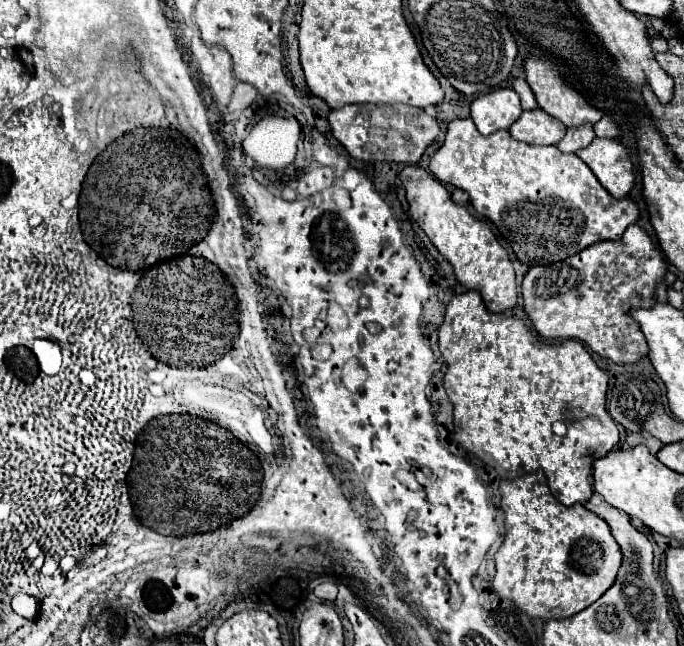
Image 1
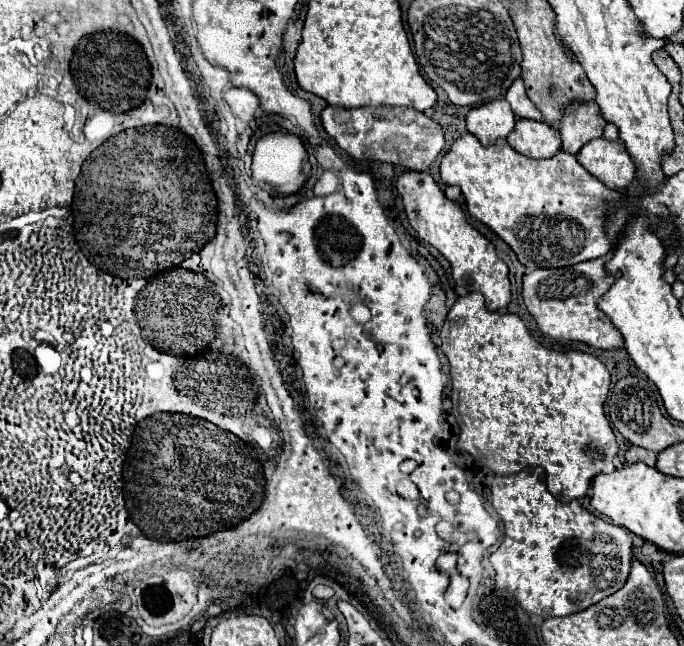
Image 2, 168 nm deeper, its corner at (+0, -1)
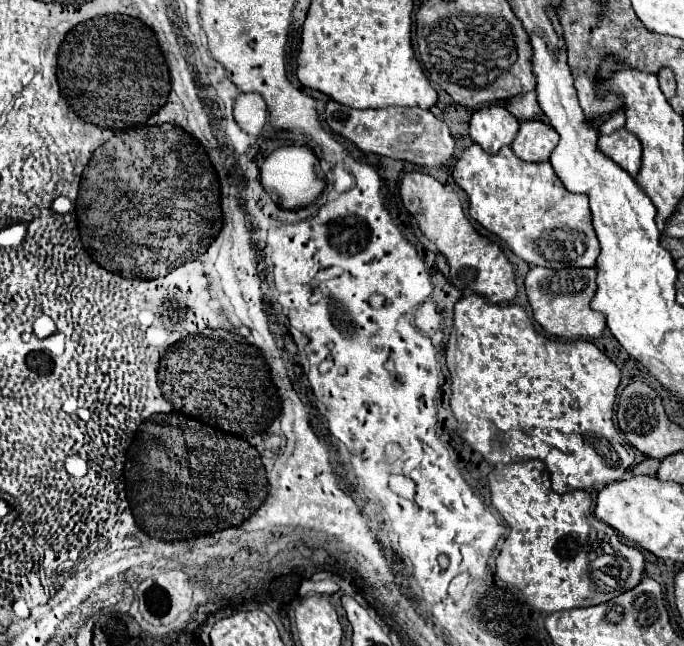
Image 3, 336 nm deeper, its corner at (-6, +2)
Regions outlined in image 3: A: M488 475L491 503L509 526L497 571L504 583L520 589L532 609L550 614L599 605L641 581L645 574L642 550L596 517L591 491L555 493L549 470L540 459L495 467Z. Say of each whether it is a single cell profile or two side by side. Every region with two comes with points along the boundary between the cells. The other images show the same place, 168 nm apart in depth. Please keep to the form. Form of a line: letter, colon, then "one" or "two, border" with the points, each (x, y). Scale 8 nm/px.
A: one

